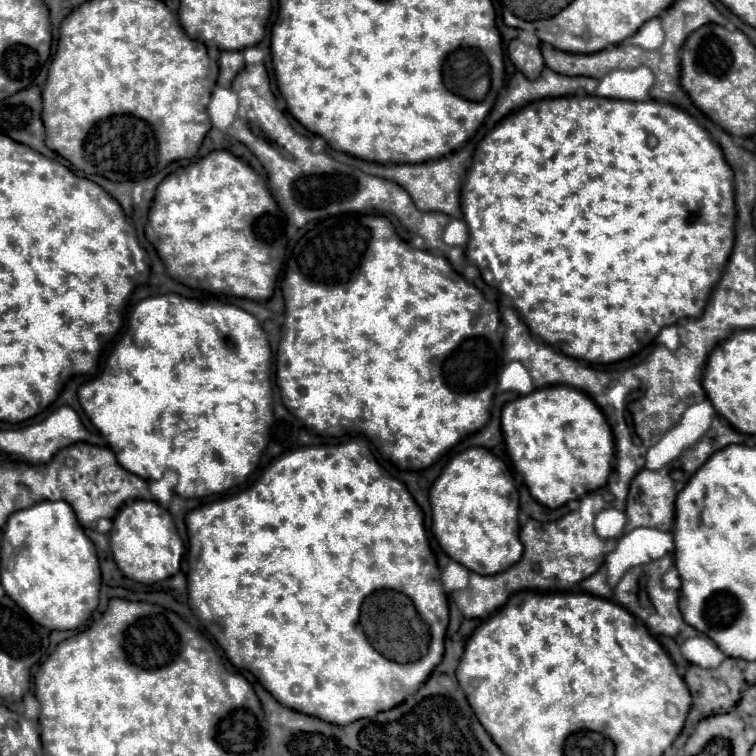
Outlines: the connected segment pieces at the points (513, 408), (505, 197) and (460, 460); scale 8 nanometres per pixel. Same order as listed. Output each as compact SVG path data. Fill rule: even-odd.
M546 386L532 394L520 396L502 408L502 432L508 456L514 468L524 476L524 482L540 504L548 508L564 506L574 496L584 496L590 490L604 488L612 472L614 458L614 436L602 414L602 410L582 390L570 386Z
M564 96L532 102L512 114L508 114L486 138L476 146L472 166L462 186L462 212L470 230L470 242L466 248L468 260L475 264L484 281L506 294L512 306L518 310L530 332L554 350L584 360L588 364L612 364L640 354L654 344L658 330L678 324L682 318L700 318L712 288L718 284L722 270L734 246L734 186L732 170L724 160L720 146L710 134L684 110L672 104L646 100L624 102L600 96ZM648 134L658 138L658 146L648 146Z
M468 448L456 458L450 460L450 464L442 470L438 480L434 482L430 490L430 504L432 504L432 532L442 546L442 550L456 560L458 564L466 566L468 570L492 576L500 574L512 564L516 564L522 556L522 542L518 538L518 498L514 502L512 492L512 480L508 466L494 456L486 448Z

